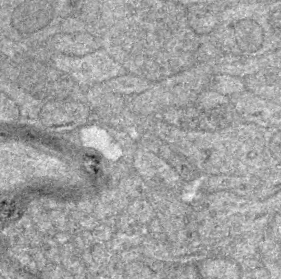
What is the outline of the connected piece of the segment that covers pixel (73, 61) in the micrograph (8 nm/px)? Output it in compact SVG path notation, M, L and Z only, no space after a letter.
M102 48L84 56L49 52L46 64L69 75L81 89L128 73Z

